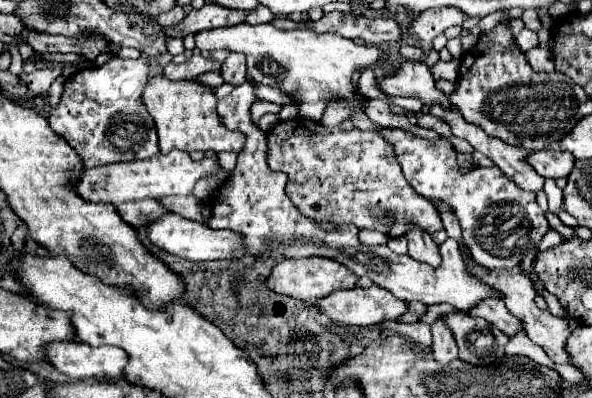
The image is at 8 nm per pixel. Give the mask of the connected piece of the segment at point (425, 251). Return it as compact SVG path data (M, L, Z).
M412 225L404 237L408 239L408 255L412 259L428 263L432 267L440 267L438 245L434 243L434 239L428 233L424 233L420 227Z

